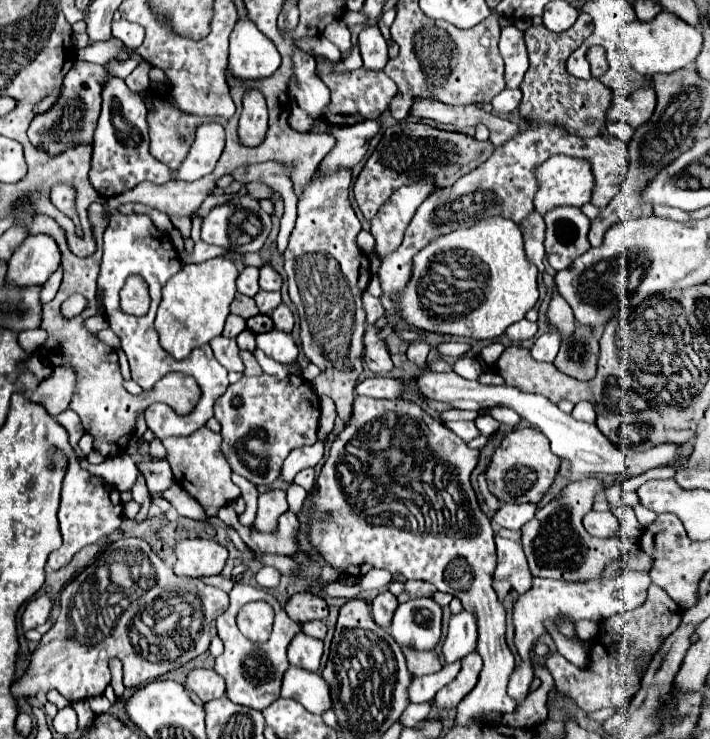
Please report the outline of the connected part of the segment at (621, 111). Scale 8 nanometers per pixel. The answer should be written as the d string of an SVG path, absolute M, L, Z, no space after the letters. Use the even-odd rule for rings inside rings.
M640 89L630 97L616 97L610 111L606 113L606 123L610 121L626 121L634 129L644 125L654 115L656 93L654 89Z

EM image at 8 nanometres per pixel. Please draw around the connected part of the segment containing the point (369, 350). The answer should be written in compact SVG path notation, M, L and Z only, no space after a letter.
M370 325L366 335L364 335L364 345L366 345L366 355L364 361L372 373L388 373L392 371L392 359L386 349L386 343L376 337L376 327Z

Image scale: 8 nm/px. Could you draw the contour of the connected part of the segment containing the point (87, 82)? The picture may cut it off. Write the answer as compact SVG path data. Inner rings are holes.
M76 61L76 65L70 69L70 73L66 73L62 81L62 97L58 97L54 109L50 109L50 113L40 113L32 119L28 127L30 143L38 149L44 149L50 155L60 155L76 145L88 145L92 141L96 121L100 115L100 103L102 103L100 91L108 77L110 75L102 65Z

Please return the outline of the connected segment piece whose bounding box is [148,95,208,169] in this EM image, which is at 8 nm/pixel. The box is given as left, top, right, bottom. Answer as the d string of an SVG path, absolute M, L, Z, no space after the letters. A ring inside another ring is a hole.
M154 95L154 107L156 109L148 113L150 153L168 165L168 169L178 169L194 143L198 125L208 119L178 113L170 97Z

